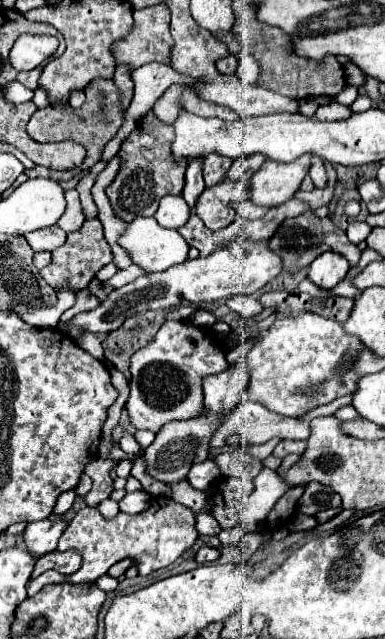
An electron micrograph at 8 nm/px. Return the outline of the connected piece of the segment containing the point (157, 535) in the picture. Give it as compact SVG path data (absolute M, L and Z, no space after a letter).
M152 498L150 508L142 514L130 516L120 512L114 520L104 520L96 508L82 508L70 522L70 526L64 530L62 540L82 540L82 566L78 572L69 576L61 575L55 570L48 570L28 583L27 594L34 596L40 590L40 586L47 584L78 584L78 582L96 582L100 576L108 572L108 568L120 560L130 558L138 572L142 576L148 576L168 564L172 564L176 558L182 556L184 550L188 550L196 538L196 520L194 512L174 500L166 498Z

